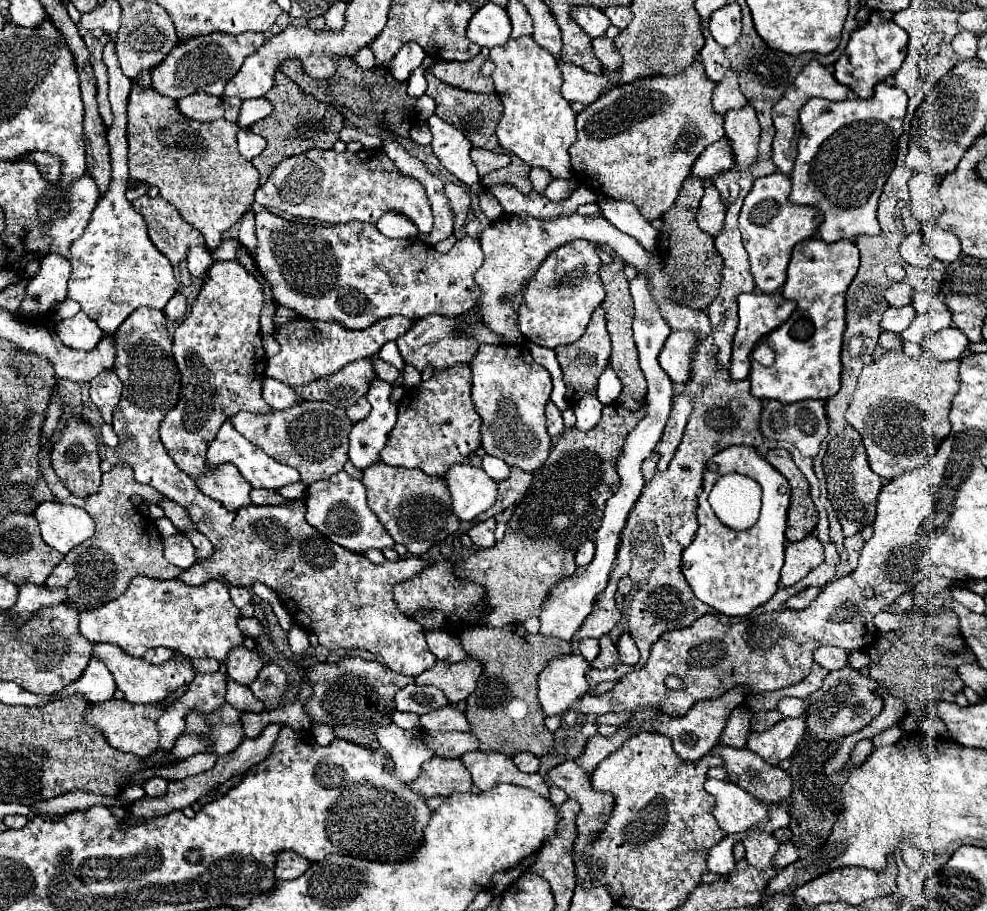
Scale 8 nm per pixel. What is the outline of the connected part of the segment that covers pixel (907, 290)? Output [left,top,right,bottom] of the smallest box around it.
[884,282,912,308]

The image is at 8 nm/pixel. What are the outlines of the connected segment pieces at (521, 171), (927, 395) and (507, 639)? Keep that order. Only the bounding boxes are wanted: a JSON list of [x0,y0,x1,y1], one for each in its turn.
[[482,156,532,194],[846,352,962,482],[460,626,570,756]]

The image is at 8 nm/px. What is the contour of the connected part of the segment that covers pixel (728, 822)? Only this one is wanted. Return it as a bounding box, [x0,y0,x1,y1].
[706,780,770,834]

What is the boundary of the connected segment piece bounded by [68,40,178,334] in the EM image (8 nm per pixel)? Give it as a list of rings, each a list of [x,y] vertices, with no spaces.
[[[110,40],[102,50],[102,60],[108,66],[110,78],[110,104],[114,112],[114,124],[108,128],[108,144],[112,158],[112,182],[106,194],[98,200],[90,222],[78,238],[72,252],[72,274],[68,280],[68,298],[76,300],[82,310],[98,322],[106,334],[114,334],[118,326],[142,306],[162,310],[176,294],[178,282],[170,260],[166,260],[158,248],[150,242],[144,218],[126,200],[128,182],[128,140],[126,140],[126,102],[132,88],[132,80],[126,78],[118,66],[116,44]]]

